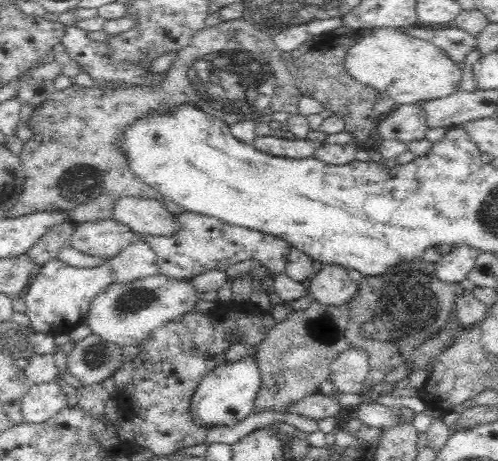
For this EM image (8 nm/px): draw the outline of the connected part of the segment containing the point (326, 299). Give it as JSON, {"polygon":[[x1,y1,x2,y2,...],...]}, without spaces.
{"polygon":[[336,263,323,264,308,279,307,287,313,301,327,306,347,304,358,290,357,282,348,275,348,269]]}

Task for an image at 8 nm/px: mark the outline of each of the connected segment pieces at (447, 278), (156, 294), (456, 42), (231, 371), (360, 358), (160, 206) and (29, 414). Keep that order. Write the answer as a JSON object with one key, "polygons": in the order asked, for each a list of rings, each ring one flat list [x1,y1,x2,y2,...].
{"polygons":[[[454,245,451,251,435,262,436,277,447,283,459,283,473,269,480,249,470,245]],[[160,273,148,276,148,278,143,278,142,280,110,283,109,285,92,298,92,302,88,306,88,314,85,315,82,322,88,326,90,334,120,347,141,345,143,340,155,328,194,310,198,302,198,295,194,293,194,289,192,289,188,280,174,280]],[[416,25,416,28,414,26,403,26,397,31,437,46,456,62,463,62,466,54,476,46,476,36,460,27,447,25,432,28]],[[253,352,234,362,224,360,200,381,190,402,190,413,204,428,232,426,253,412,261,386,260,367]],[[348,347,342,354,339,354,330,364,329,380,334,384,335,390,349,392,350,394,366,393,366,378,368,376,369,354,362,348]],[[125,197,115,209,115,218,138,235,172,237,179,234,176,216,160,201]],[[55,382,31,385,21,396,20,412,22,420,28,424,46,422,56,411,66,405,64,393]]]}

